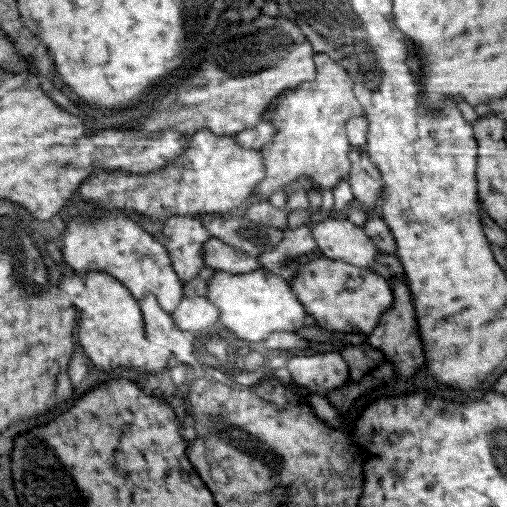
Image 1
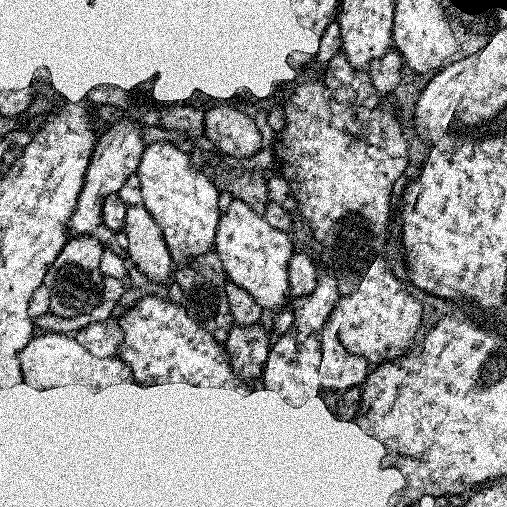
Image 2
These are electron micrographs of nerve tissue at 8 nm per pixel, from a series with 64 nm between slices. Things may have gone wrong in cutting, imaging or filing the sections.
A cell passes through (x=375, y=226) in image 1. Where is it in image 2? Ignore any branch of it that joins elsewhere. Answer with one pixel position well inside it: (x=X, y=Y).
(x=113, y=214)

